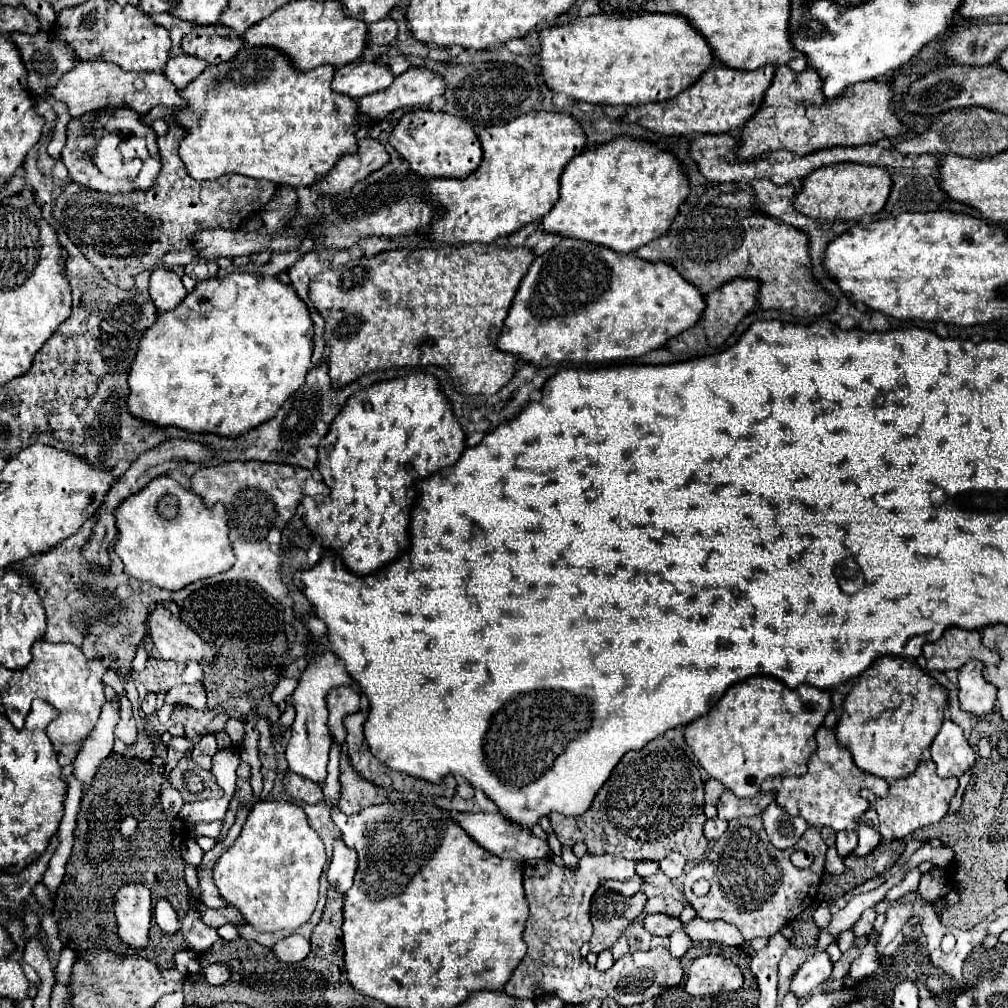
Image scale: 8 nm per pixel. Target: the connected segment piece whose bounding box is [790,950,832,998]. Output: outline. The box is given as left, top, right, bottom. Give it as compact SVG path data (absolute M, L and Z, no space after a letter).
M816 952L810 954L806 958L806 962L800 966L798 974L794 976L790 990L798 996L798 998L806 998L808 994L812 994L824 980L828 980L828 976L832 974L832 960L828 956L828 952Z

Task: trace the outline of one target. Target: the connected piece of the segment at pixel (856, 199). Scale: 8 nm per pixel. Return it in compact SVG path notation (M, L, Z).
M844 162L844 164L824 166L812 172L806 180L802 180L802 192L796 194L794 206L798 212L816 220L856 222L862 216L878 214L884 208L890 190L892 190L892 178L886 168Z

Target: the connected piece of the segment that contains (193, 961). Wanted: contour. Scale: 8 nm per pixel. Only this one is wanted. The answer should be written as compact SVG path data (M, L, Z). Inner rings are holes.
M182 950L176 954L176 968L182 972L182 974L188 974L188 972L198 972L198 958L196 954L188 952L188 950Z

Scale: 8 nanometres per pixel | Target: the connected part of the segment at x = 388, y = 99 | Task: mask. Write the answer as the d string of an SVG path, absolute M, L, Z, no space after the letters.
M414 66L404 74L396 76L390 88L360 98L358 110L362 112L364 126L366 126L374 120L372 116L384 118L388 112L394 112L404 106L426 108L430 100L442 96L446 88L448 84L440 74L428 70L426 66Z

